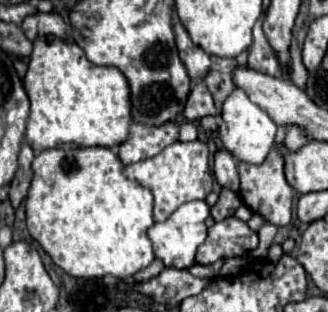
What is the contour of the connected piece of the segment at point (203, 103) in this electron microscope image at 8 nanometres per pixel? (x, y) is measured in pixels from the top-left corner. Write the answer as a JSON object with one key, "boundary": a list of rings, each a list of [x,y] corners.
{"boundary":[[[194,83],[190,97],[186,101],[186,107],[184,107],[184,117],[188,121],[194,121],[194,119],[202,119],[206,115],[216,115],[214,99],[212,99],[206,83],[202,83],[202,85]]]}

